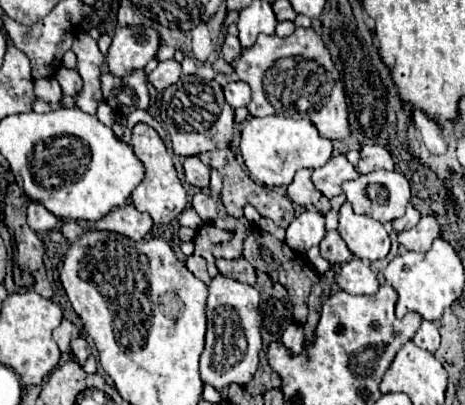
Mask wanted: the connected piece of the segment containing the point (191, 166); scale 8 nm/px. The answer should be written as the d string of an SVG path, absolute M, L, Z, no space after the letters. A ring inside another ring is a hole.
M187 157L183 161L183 169L185 169L187 183L191 183L193 187L199 187L199 189L209 187L209 167L203 165L199 161L199 157Z

